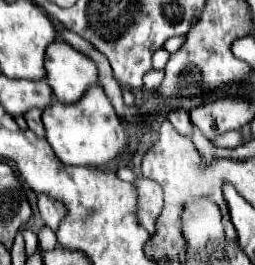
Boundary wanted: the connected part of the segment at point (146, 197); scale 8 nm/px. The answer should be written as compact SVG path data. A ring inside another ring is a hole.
M137 178L133 182L137 190L137 222L149 232L155 232L155 220L163 210L163 192L161 186L147 178Z

